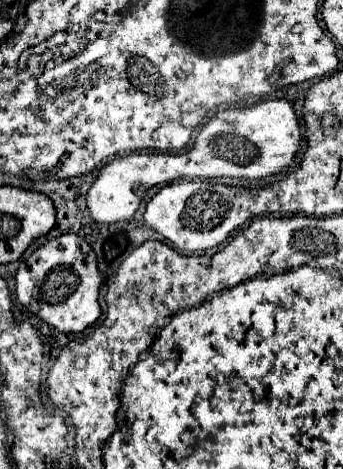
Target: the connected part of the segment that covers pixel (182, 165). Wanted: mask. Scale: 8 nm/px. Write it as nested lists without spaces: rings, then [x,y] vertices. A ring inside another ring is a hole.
[[[265,99],[249,107],[233,107],[215,113],[197,133],[191,149],[183,153],[131,153],[111,159],[101,167],[95,183],[87,191],[87,209],[99,223],[131,219],[145,191],[183,177],[213,179],[265,179],[285,171],[299,149],[301,129],[293,105],[285,99]]]

